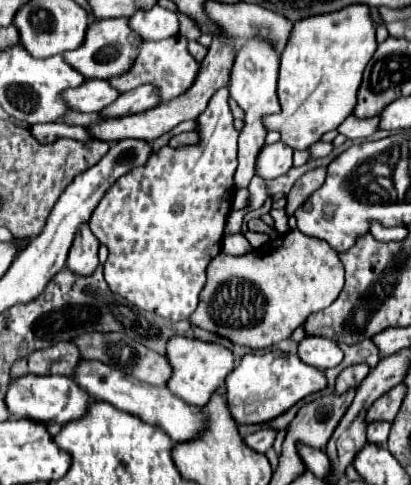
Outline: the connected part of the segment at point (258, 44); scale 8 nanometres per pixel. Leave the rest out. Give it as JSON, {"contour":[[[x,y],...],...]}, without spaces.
{"contour":[[[253,37],[251,43],[243,45],[235,57],[235,65],[229,81],[229,95],[245,111],[245,127],[239,133],[239,167],[235,173],[235,189],[247,189],[251,177],[255,175],[255,157],[265,143],[267,131],[263,129],[261,117],[269,113],[279,113],[277,101],[277,73],[279,73],[279,51],[269,39]]]}

